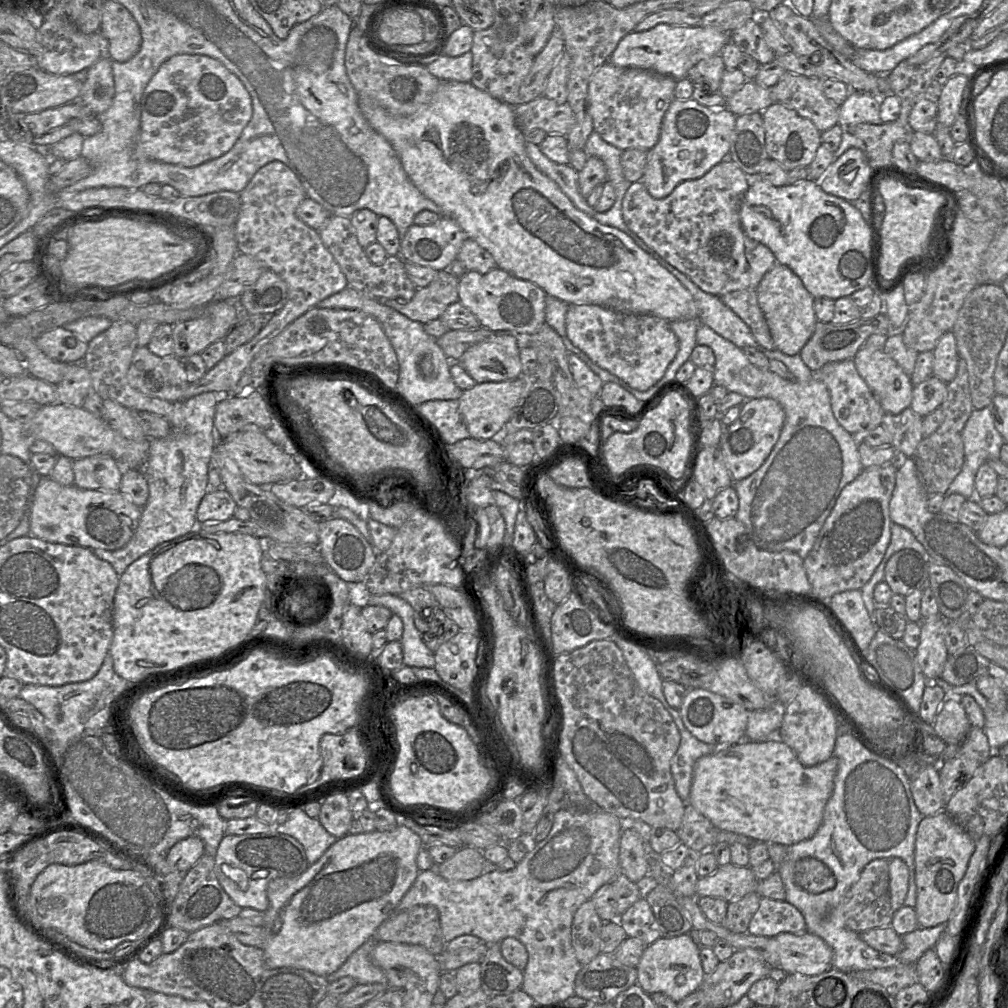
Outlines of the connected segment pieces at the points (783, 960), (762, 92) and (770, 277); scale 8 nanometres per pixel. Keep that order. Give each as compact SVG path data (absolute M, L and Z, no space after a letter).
M808 931L803 933L780 933L774 937L777 942L777 953L779 956L779 968L786 974L800 973L814 976L830 969L833 952L827 943L817 935Z
M747 81L730 98L726 99L726 108L734 115L762 112L774 101L771 91L755 81Z
M779 263L764 275L756 291L775 348L789 356L799 354L813 335L818 321L814 310L815 298L790 268Z

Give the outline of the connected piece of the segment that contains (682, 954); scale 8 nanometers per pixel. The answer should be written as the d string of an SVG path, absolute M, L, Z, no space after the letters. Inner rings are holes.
M688 933L672 938L659 938L646 946L636 969L637 984L647 994L661 992L676 1003L699 989L705 977L699 947Z

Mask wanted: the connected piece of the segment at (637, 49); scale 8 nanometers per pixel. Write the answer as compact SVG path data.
M661 23L643 32L627 34L619 41L609 62L617 67L651 70L678 81L686 78L688 71L701 60L720 54L729 41L731 41L730 33L712 27Z

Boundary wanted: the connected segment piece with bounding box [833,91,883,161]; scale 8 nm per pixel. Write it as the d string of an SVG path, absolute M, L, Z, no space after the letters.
M851 91L847 99L838 107L838 125L842 129L842 141L836 152L833 153L834 161L849 148L858 148L864 153L864 141L849 133L849 127L860 123L880 125L881 97L872 94Z

